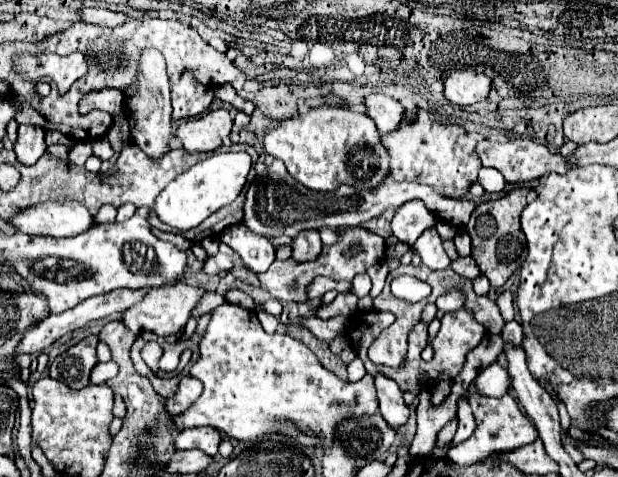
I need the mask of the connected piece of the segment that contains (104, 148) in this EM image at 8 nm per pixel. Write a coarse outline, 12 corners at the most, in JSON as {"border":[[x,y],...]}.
{"border":[[107,137],[93,139],[93,153],[111,159],[115,153]]}

